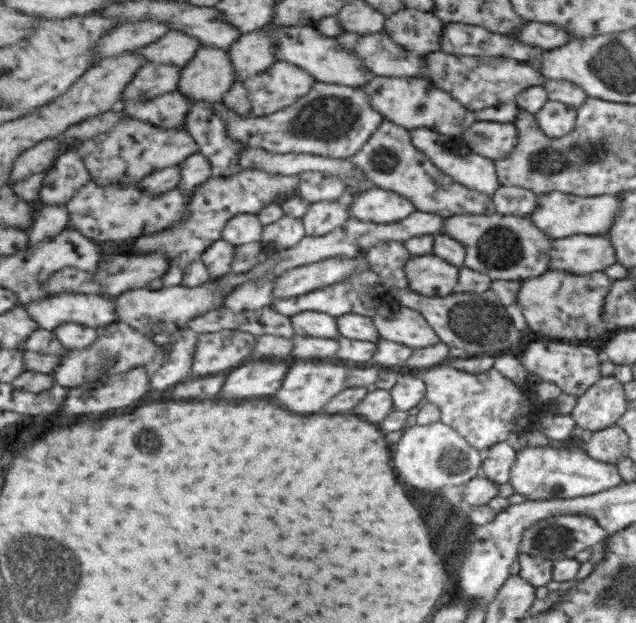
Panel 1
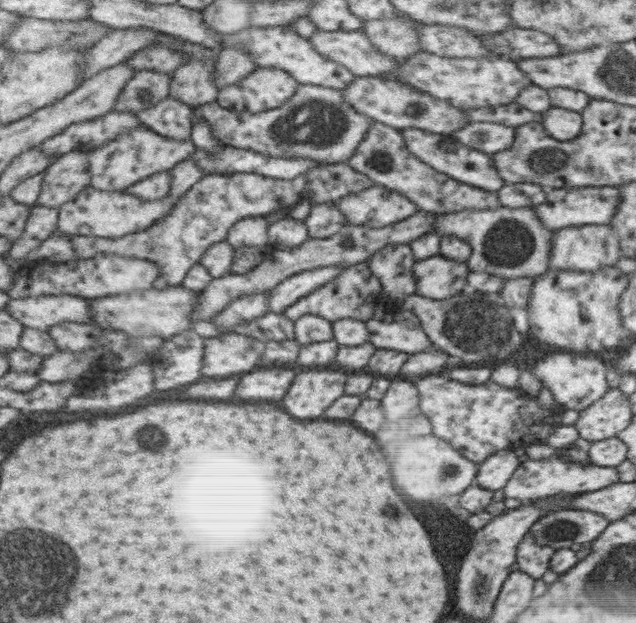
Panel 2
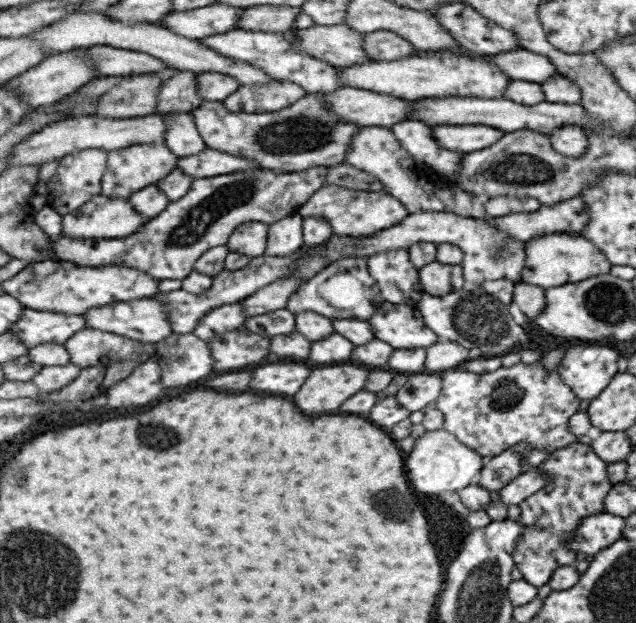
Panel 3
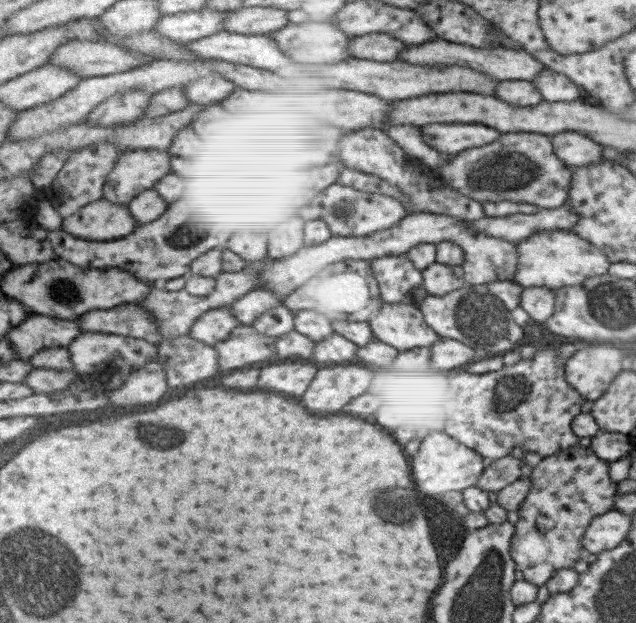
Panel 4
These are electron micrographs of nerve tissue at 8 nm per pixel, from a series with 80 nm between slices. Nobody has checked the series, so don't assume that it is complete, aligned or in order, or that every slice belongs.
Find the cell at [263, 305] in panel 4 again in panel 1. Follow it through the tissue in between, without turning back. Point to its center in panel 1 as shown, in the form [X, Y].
[298, 282]

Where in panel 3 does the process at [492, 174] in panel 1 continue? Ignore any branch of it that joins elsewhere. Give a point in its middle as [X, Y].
[418, 137]

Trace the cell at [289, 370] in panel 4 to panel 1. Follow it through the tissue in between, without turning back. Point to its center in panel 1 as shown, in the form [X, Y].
[252, 381]

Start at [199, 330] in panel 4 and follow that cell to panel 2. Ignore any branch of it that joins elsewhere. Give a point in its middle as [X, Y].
[240, 313]

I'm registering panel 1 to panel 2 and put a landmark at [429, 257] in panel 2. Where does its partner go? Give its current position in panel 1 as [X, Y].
[424, 258]

